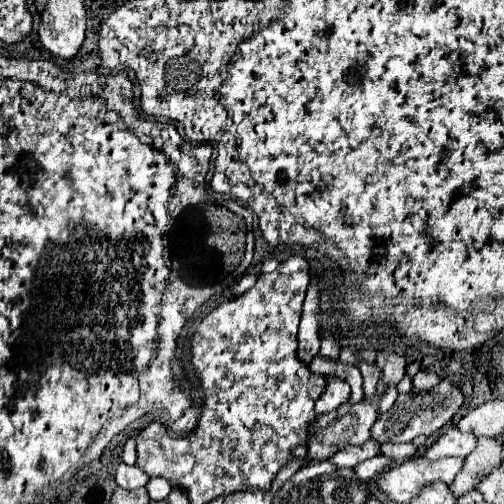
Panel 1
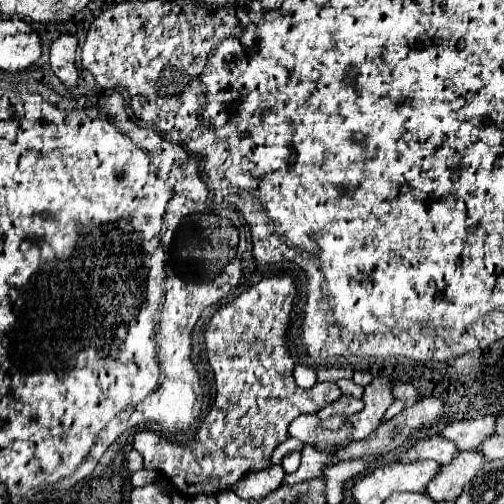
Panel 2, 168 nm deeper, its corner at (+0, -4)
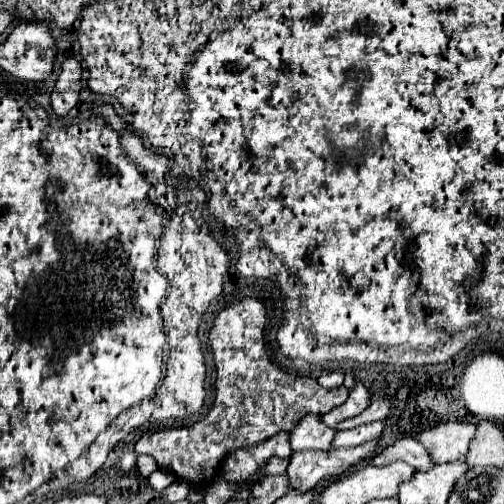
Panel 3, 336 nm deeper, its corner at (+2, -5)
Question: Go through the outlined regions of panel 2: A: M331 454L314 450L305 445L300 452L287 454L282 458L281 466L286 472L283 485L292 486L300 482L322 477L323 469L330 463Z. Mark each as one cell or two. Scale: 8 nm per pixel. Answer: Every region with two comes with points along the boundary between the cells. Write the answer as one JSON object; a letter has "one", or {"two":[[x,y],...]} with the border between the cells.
{"A":{"two":[[300,453],[298,467],[286,474]]}}

